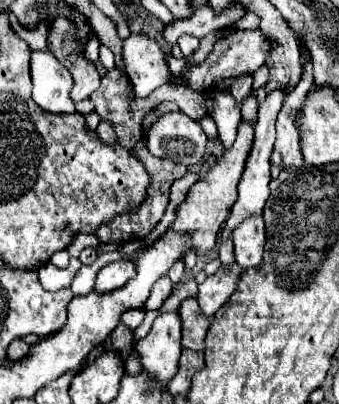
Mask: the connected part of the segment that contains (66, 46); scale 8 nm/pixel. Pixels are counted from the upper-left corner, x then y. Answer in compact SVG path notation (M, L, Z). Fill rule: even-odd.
M60 16L52 22L48 30L48 50L70 70L74 78L74 102L88 98L100 86L102 78L96 70L96 64L86 58L76 34L76 26L68 18Z

